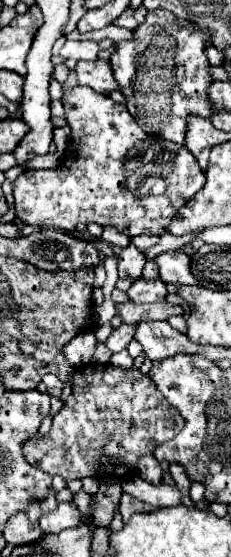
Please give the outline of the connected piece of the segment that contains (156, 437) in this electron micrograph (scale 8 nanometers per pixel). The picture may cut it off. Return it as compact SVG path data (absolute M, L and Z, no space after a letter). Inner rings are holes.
M110 364L80 366L74 374L74 388L62 410L54 414L54 422L48 434L34 436L24 444L24 458L28 464L44 470L46 474L60 474L64 480L82 480L84 476L104 478L104 472L112 476L128 476L136 472L136 462L144 454L152 454L158 444L170 440L184 428L180 412L156 390L152 380L140 370L120 370Z

